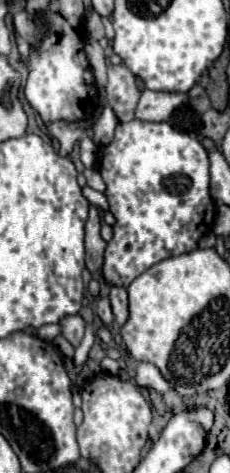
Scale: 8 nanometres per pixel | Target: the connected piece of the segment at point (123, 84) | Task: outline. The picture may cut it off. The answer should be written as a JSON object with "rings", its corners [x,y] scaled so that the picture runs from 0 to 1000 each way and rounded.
{"rings":[[[474,137],[465,209],[517,256],[587,252],[587,222],[604,218],[613,192],[587,159],[543,137]]]}

